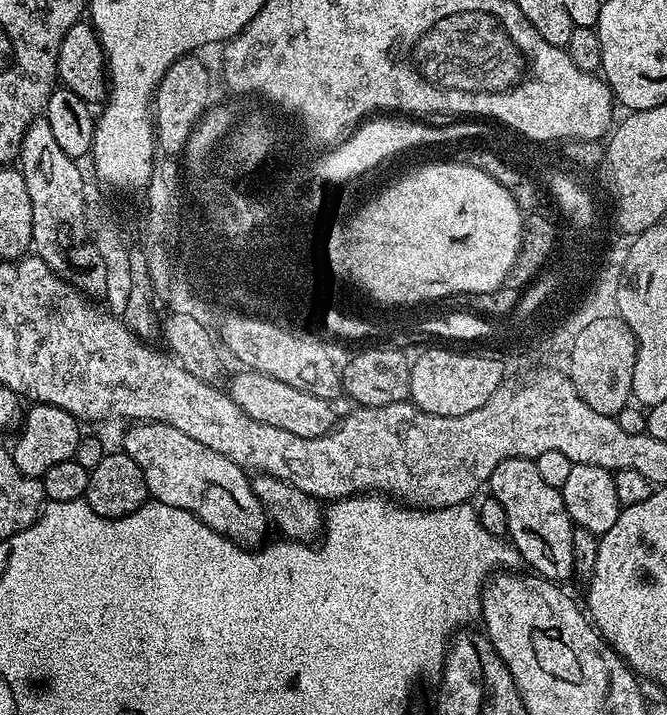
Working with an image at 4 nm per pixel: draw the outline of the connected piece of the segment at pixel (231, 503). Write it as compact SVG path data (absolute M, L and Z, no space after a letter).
M136 422L129 428L132 429L124 436L122 450L138 462L138 470L142 470L142 478L146 478L148 495L155 503L186 510L241 546L256 546L265 539L263 536L270 529L270 521L262 502L258 502L254 494L245 469L218 454L218 450L194 442L194 438L182 434L182 430L174 430L174 426Z

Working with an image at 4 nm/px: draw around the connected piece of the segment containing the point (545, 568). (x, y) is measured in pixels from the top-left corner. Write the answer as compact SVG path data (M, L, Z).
M506 458L494 466L486 485L487 491L506 510L508 536L510 543L525 565L537 576L555 582L572 580L572 520L564 505L564 499L558 488L548 485L538 474L535 460Z

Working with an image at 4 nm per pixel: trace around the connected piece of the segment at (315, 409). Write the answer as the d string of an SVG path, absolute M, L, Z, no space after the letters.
M251 370L238 372L231 377L230 395L238 407L246 414L250 414L250 418L266 422L266 426L279 426L289 434L298 434L298 438L318 438L336 427L338 415L336 416L335 410L332 409L335 407L329 401L314 398L314 394L306 394L306 390L286 386L286 382L278 382L261 372Z

